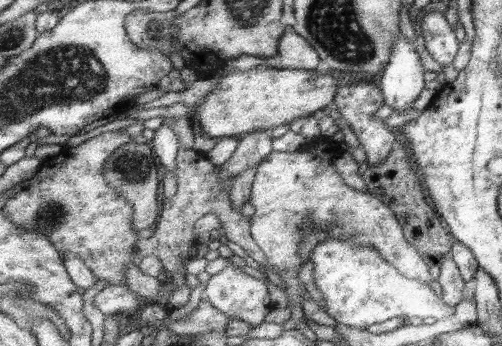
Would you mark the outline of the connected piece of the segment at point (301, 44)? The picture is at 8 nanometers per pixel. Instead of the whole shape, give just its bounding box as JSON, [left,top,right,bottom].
[279,29,321,69]

